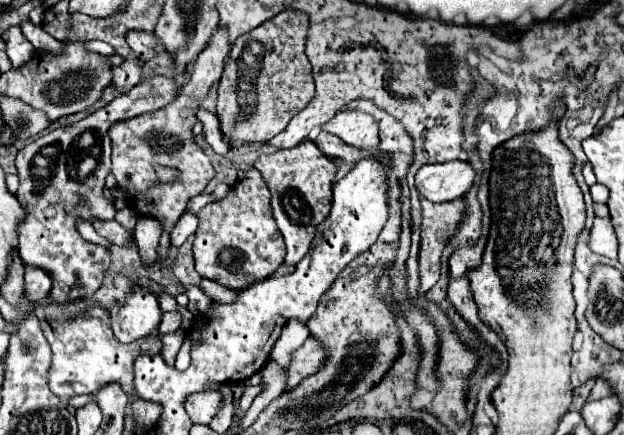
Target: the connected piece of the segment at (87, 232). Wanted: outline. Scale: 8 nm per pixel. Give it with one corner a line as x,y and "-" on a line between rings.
80,222
80,224
78,224
78,232
80,232
80,236
82,236
86,242
98,244
98,246
102,246
102,248
106,248
106,250
112,246
106,238
102,238
102,236
98,236
98,234
96,234
96,230
92,228
92,224
90,224
90,222

